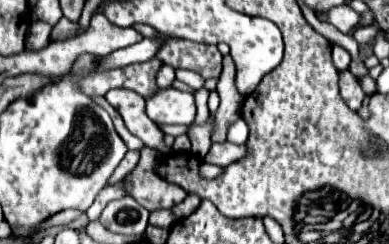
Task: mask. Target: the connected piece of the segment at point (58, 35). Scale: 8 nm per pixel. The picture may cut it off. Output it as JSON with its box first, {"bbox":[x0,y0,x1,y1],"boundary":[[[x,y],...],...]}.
{"bbox":[52,18,80,40],"boundary":[[[62,18],[52,30],[52,40],[66,40],[70,36],[76,36],[78,30],[80,30],[80,24],[74,24],[74,22]]]}

